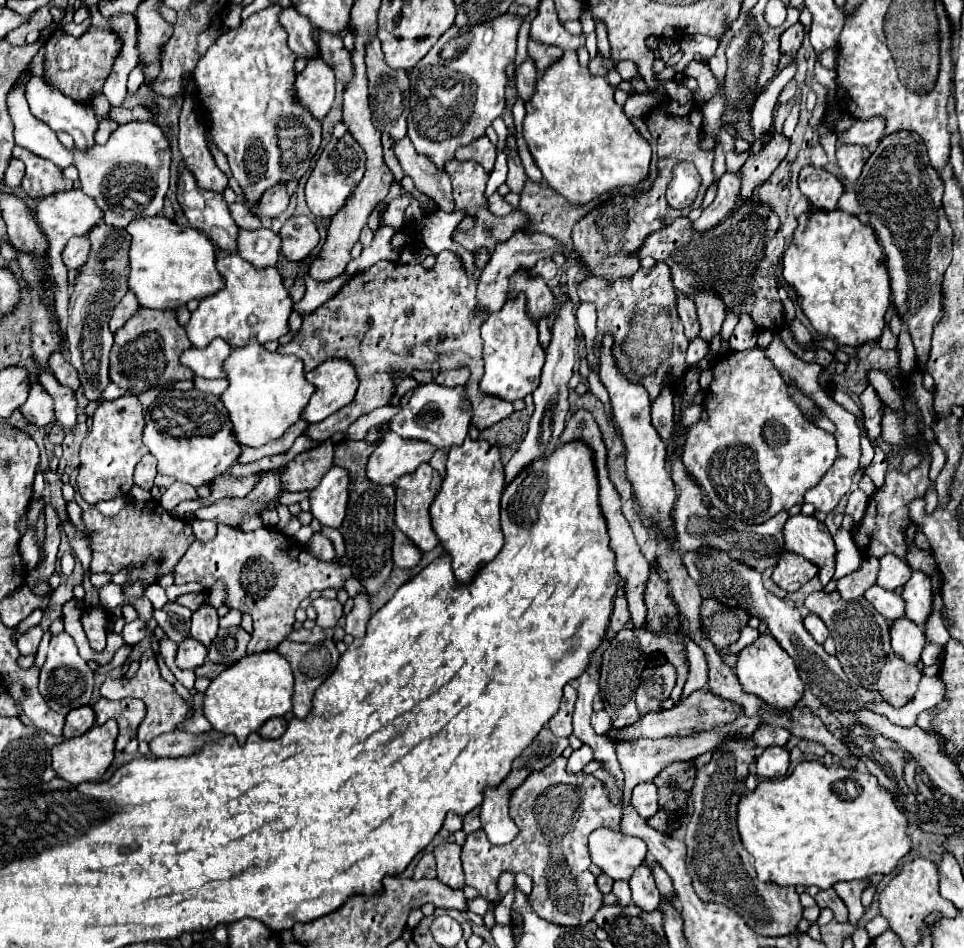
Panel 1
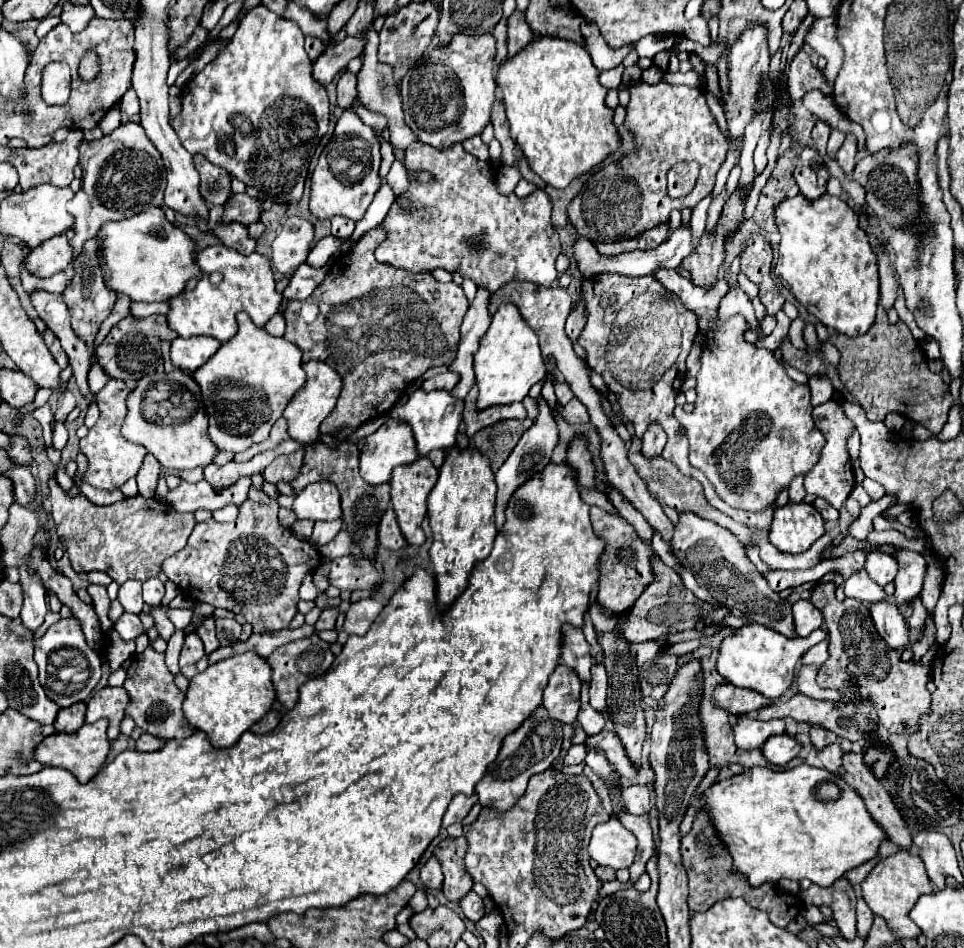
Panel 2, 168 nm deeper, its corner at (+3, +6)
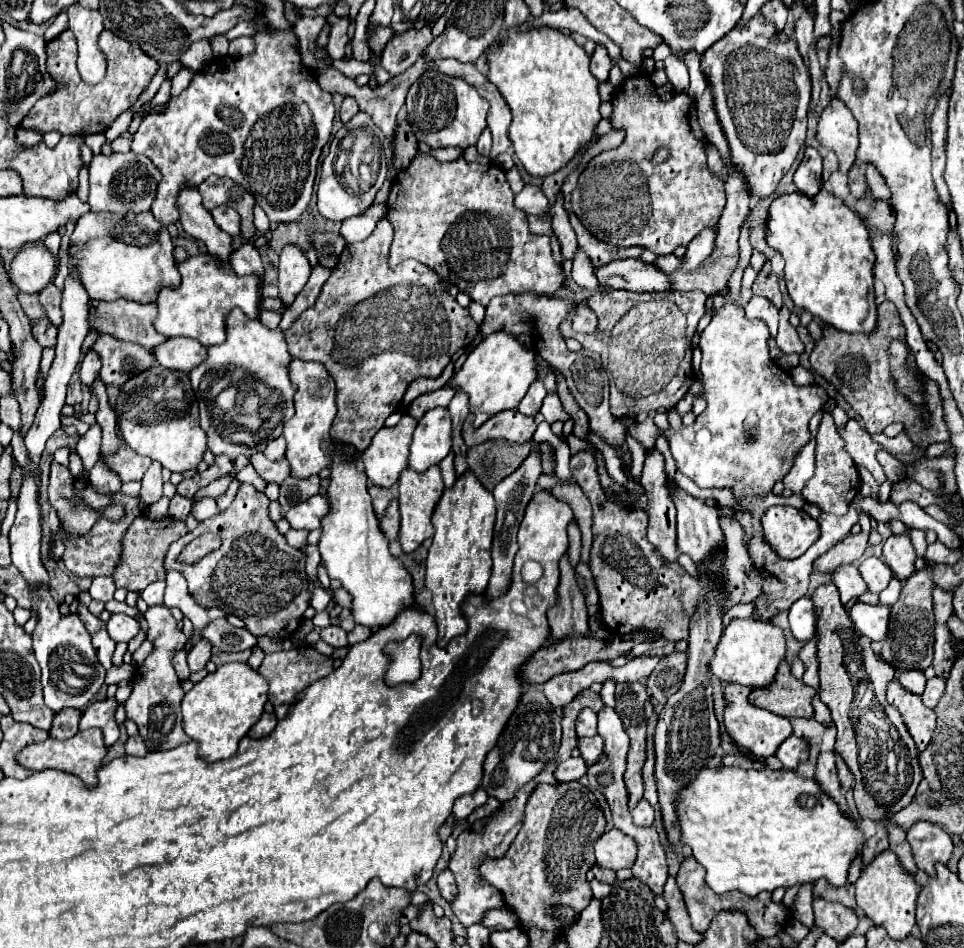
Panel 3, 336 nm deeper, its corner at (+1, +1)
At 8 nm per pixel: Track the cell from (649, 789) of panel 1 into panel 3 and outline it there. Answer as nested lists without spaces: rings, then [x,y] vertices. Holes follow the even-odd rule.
[[[640,800],[636,808],[632,810],[632,818],[636,826],[652,826],[654,824],[654,808],[650,806],[648,800]]]

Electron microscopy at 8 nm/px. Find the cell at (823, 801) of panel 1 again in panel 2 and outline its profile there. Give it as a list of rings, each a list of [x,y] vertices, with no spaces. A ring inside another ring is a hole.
[[[806,763],[788,771],[774,771],[770,767],[746,769],[740,775],[710,785],[702,793],[702,801],[704,809],[708,809],[710,823],[732,857],[732,869],[744,875],[752,887],[768,881],[778,883],[780,879],[810,879],[820,887],[828,887],[846,871],[876,857],[880,843],[886,839],[886,833],[874,823],[864,801],[842,777]]]

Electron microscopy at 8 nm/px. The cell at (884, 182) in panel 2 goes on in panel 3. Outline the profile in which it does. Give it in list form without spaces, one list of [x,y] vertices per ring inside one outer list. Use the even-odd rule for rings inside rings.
[[[852,166],[850,168],[850,172],[848,172],[848,186],[850,186],[850,192],[852,192],[854,198],[860,198],[866,192],[870,192],[870,186],[866,182],[866,176],[860,172],[858,166]]]

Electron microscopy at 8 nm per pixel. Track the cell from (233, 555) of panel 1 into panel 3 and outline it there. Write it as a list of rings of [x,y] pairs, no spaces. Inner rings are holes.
[[[242,484],[234,502],[228,510],[224,510],[218,516],[212,516],[198,524],[196,530],[190,534],[216,534],[220,536],[222,544],[218,550],[206,554],[194,564],[184,564],[178,560],[178,550],[182,550],[182,540],[174,542],[166,554],[164,568],[180,572],[188,582],[190,596],[204,608],[220,608],[226,614],[234,614],[240,620],[244,620],[246,628],[254,636],[270,636],[270,638],[288,638],[294,634],[294,630],[300,626],[304,610],[310,606],[310,594],[306,590],[306,572],[304,572],[304,558],[300,550],[288,546],[286,538],[278,532],[276,524],[270,520],[268,514],[270,500],[266,494],[258,492],[252,484]]]

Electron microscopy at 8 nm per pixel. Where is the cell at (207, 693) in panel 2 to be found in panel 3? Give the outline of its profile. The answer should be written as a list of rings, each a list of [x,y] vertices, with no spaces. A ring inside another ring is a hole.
[[[246,662],[238,664],[224,664],[220,666],[216,672],[208,674],[204,680],[196,682],[194,688],[190,692],[184,694],[182,698],[182,716],[184,716],[184,732],[200,742],[200,756],[206,762],[218,762],[224,758],[230,758],[236,754],[238,750],[238,742],[248,734],[250,738],[266,738],[278,724],[276,714],[268,714],[264,712],[264,704],[268,702],[268,680],[264,676],[260,676],[258,670],[250,668]]]

